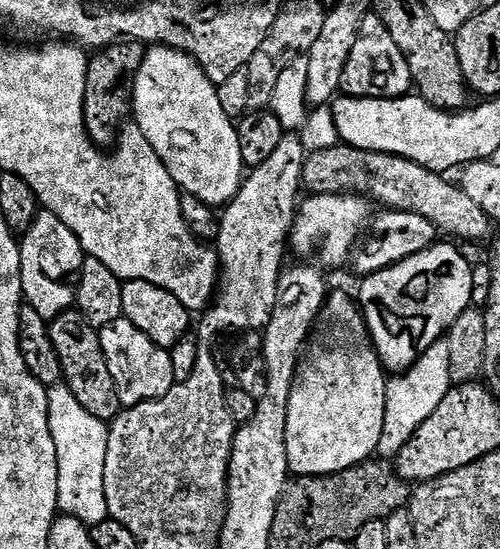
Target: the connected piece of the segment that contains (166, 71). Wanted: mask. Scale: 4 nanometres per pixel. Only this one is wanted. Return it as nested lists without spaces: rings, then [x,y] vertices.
[[[152,46],[135,77],[135,100],[133,120],[145,132],[145,140],[153,144],[153,152],[161,156],[169,176],[183,194],[191,194],[212,208],[226,207],[237,196],[243,185],[245,167],[241,156],[241,140],[236,123],[221,108],[219,88],[205,76],[195,59],[182,50],[168,46]]]

